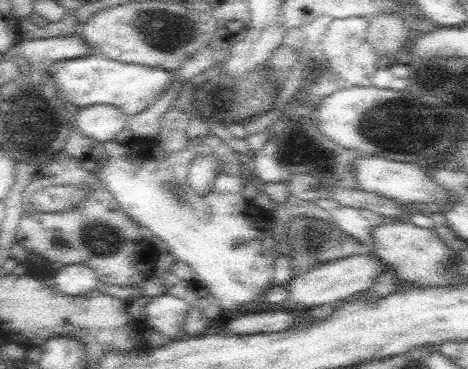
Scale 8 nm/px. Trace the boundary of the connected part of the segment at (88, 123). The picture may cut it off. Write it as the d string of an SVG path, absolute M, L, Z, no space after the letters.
M105 104L91 105L79 109L76 127L95 141L111 143L115 141L115 135L127 127L128 118L118 107Z

